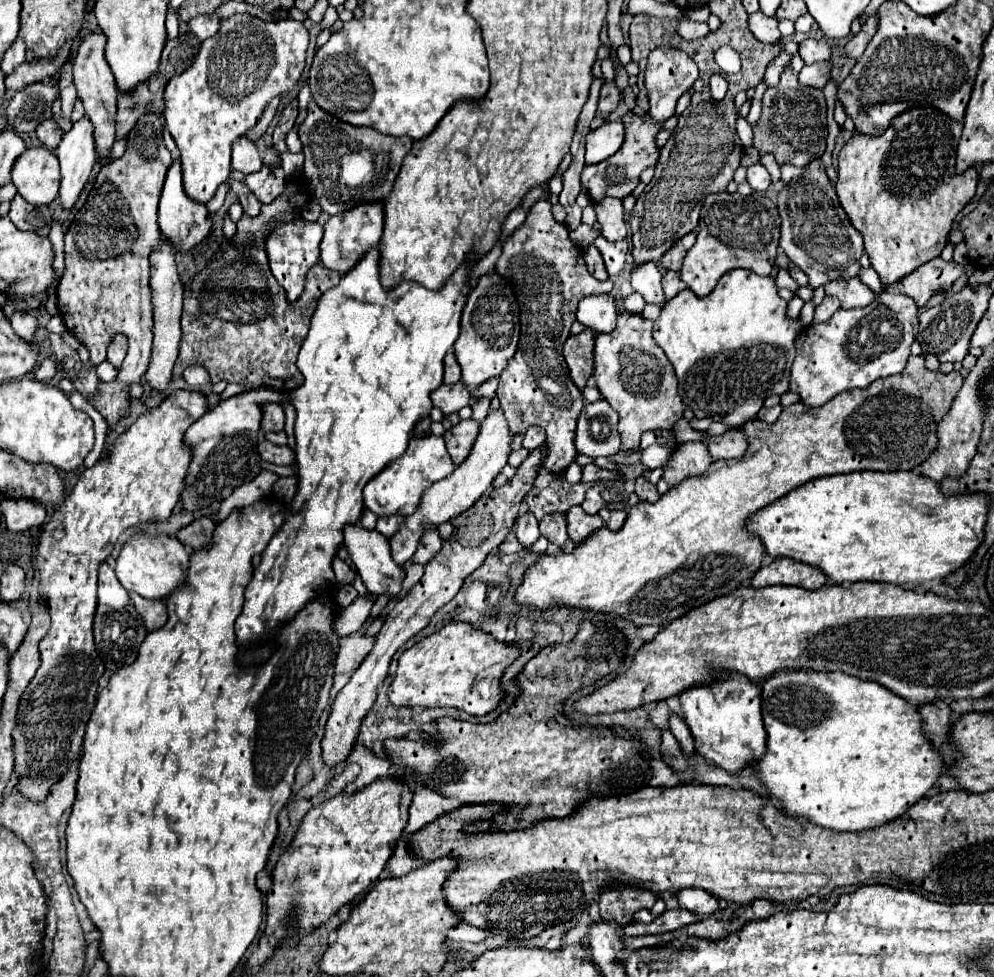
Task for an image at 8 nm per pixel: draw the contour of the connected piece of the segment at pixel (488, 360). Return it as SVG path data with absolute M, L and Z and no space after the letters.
M494 269L482 275L476 289L468 295L460 319L460 337L454 343L454 355L462 369L462 383L466 383L468 389L478 389L490 377L500 375L514 357L520 337L518 313L520 309L510 281L500 277Z

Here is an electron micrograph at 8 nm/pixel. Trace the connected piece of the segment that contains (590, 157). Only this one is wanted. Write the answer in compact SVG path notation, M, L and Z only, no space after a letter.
M606 121L586 135L586 165L600 163L612 157L624 141L622 121Z

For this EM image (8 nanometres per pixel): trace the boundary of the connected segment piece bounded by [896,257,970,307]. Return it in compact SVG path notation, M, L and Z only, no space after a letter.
M936 257L920 265L914 273L906 275L902 281L898 281L896 289L912 297L918 307L926 307L936 293L948 291L962 273L970 273L970 267L960 267L952 261Z

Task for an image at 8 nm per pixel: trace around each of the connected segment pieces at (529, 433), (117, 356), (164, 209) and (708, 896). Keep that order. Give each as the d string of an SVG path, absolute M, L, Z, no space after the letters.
M530 427L526 429L526 433L522 435L522 447L528 449L528 451L534 451L536 447L542 447L544 441L546 441L546 435L542 431L542 427Z
M114 335L110 347L108 347L108 361L114 367L120 367L122 359L126 357L126 337L124 335Z
M172 163L172 167L166 175L166 183L164 183L160 207L158 207L158 227L160 227L162 237L166 241L170 241L178 253L188 253L190 249L200 245L204 241L204 237L210 237L210 233L212 233L212 215L208 213L206 205L194 203L182 189L180 163Z
M696 887L682 889L678 893L678 901L680 901L682 909L688 909L696 915L710 915L718 909L718 899L712 893L704 891L704 889L696 889Z

